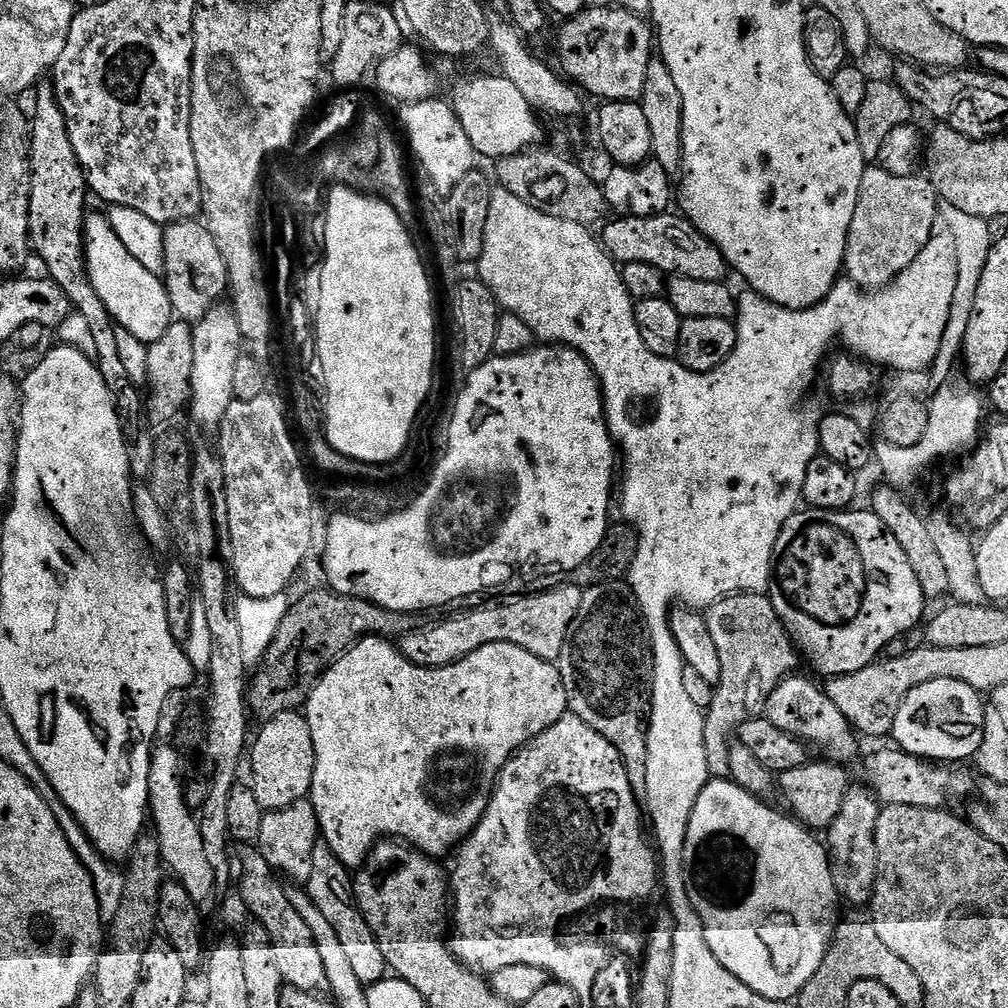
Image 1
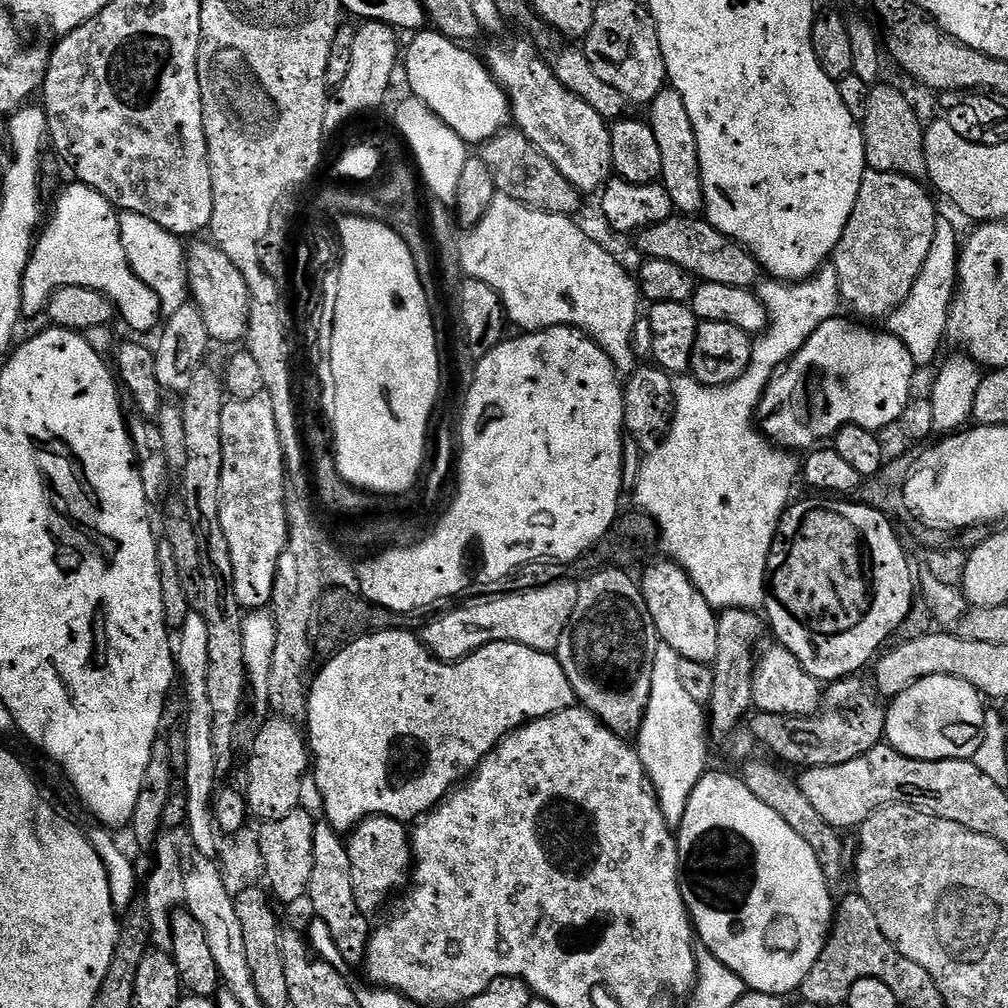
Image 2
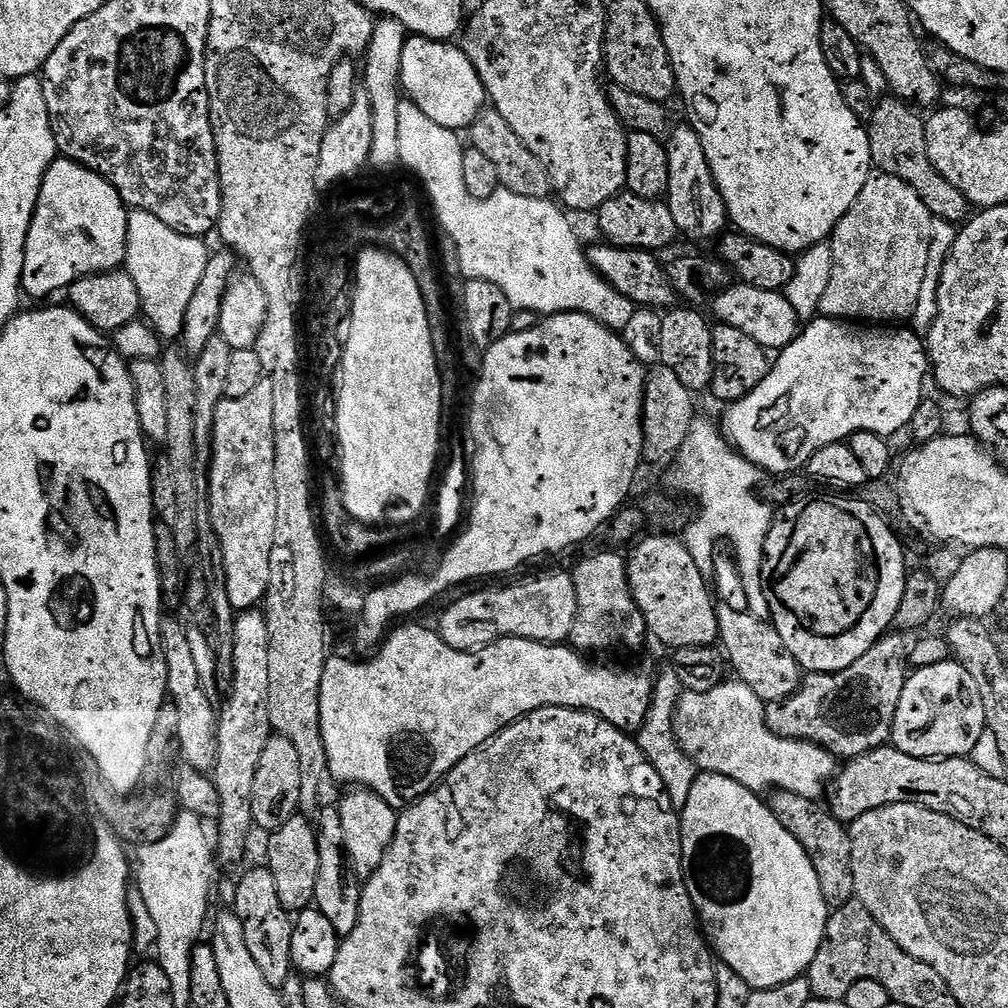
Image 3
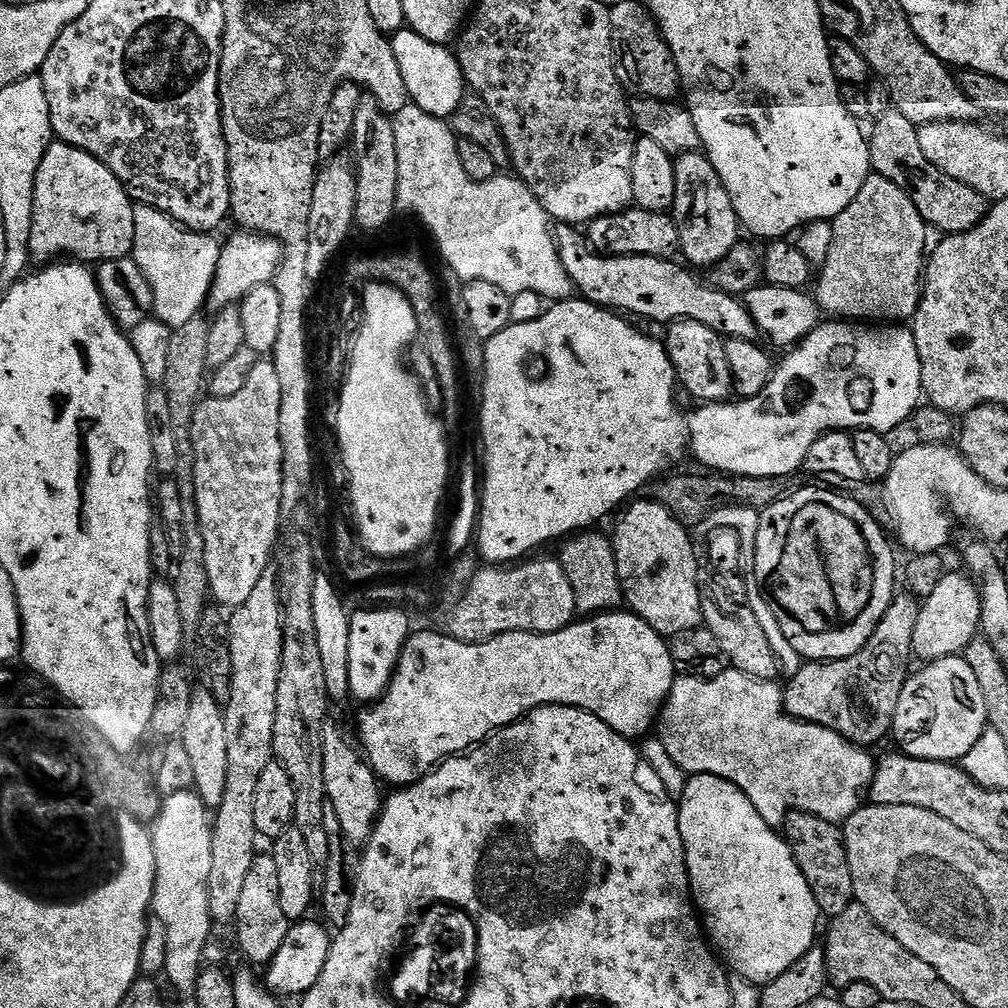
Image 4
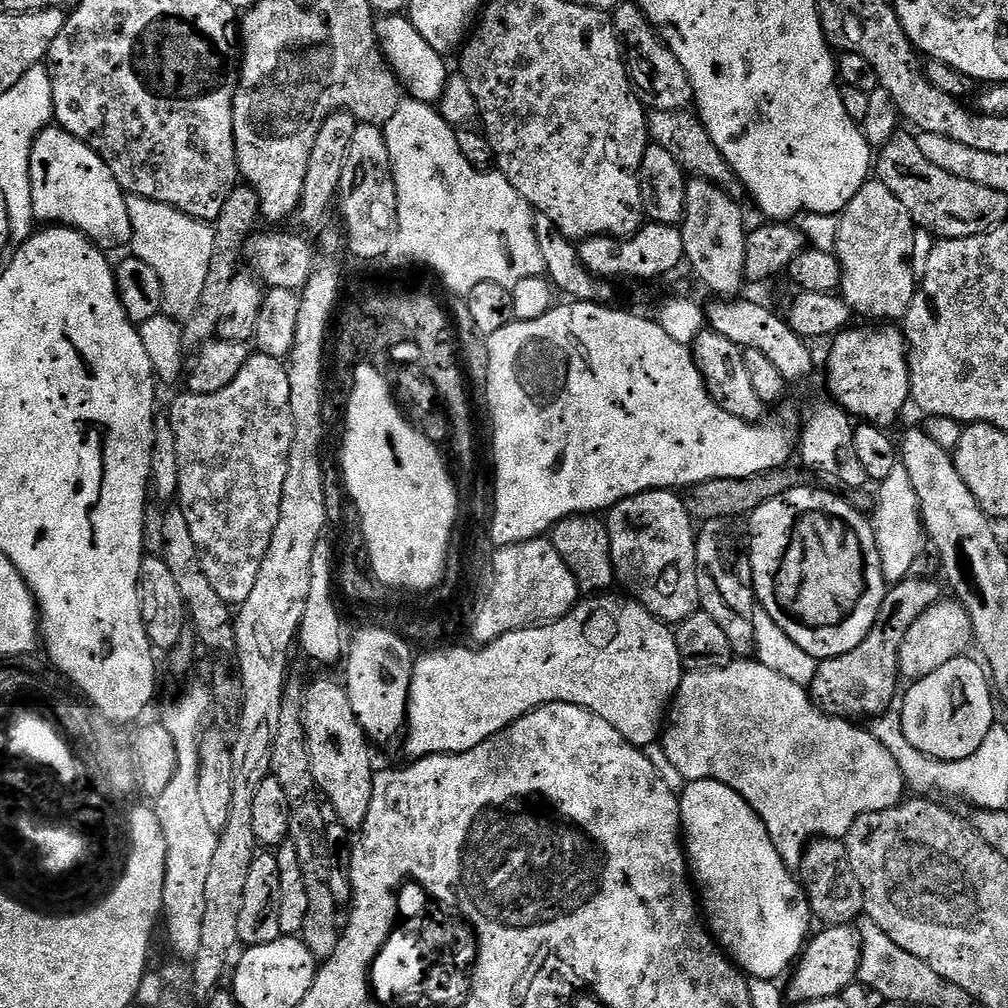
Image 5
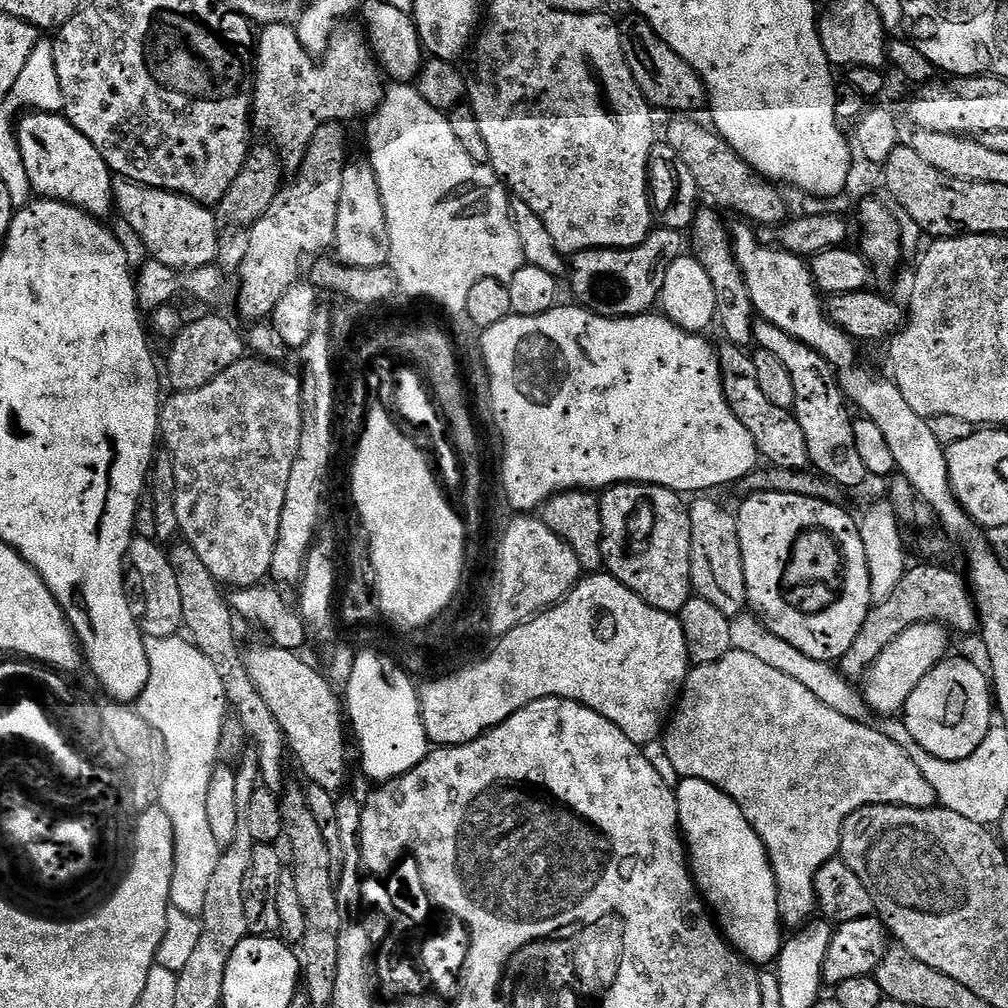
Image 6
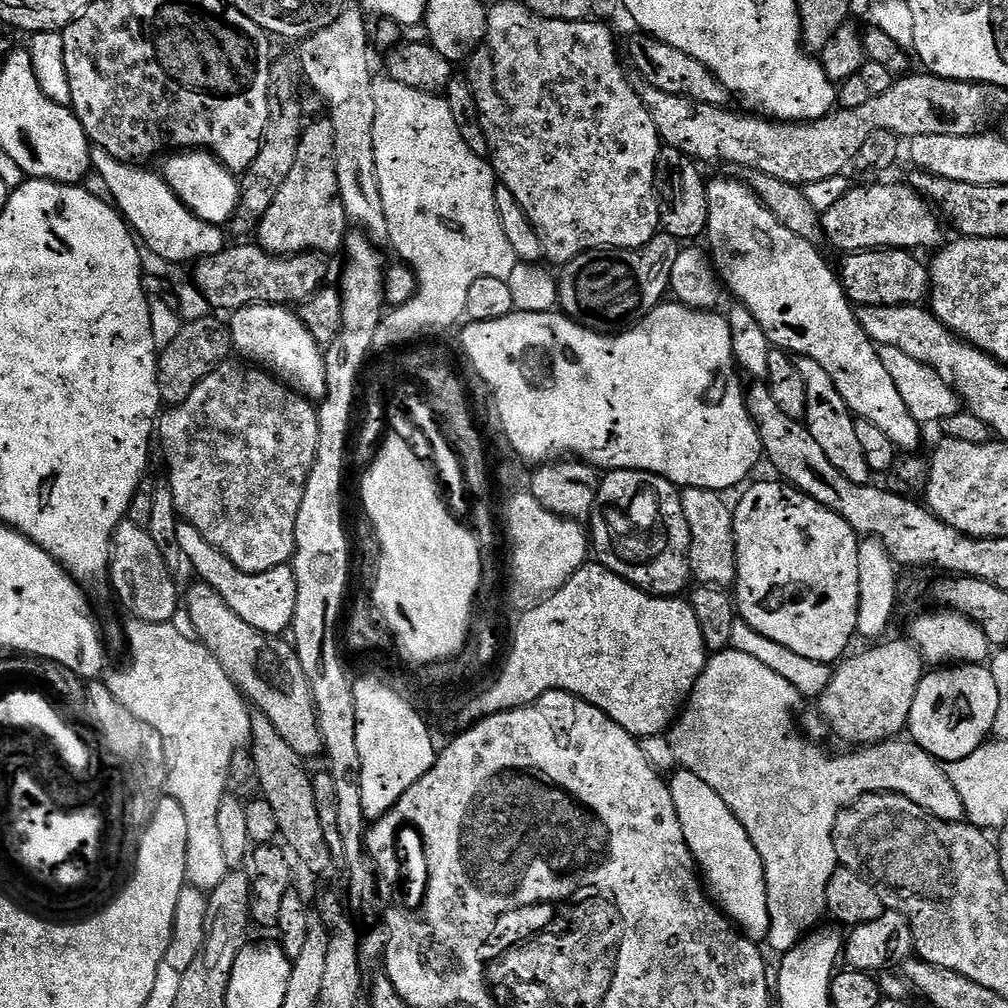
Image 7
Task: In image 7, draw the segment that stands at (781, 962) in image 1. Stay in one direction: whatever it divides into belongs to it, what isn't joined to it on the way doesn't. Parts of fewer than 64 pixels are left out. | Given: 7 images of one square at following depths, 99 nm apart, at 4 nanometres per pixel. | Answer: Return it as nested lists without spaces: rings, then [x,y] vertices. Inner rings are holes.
[[[680,770],[671,777],[670,787],[674,798],[674,810],[678,810],[678,822],[682,822],[682,834],[686,838],[686,846],[696,860],[702,883],[717,908],[744,933],[750,940],[767,941],[770,934],[770,910],[766,902],[766,878],[762,858],[758,858],[758,850],[754,850],[754,842],[750,842],[750,834],[746,834],[746,826],[734,818],[734,810],[702,782],[694,774]]]

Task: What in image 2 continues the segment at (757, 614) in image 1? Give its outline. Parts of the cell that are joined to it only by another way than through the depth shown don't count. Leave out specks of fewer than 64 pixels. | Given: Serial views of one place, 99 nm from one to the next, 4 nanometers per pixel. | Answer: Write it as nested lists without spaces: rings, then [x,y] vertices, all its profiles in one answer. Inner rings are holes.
[[[725,608],[716,617],[718,622],[718,655],[712,665],[714,671],[714,689],[708,703],[708,724],[713,732],[724,738],[732,733],[746,712],[752,708],[752,675],[755,672],[755,652],[752,644],[760,640],[760,635],[766,632],[766,624],[755,611],[746,608]]]

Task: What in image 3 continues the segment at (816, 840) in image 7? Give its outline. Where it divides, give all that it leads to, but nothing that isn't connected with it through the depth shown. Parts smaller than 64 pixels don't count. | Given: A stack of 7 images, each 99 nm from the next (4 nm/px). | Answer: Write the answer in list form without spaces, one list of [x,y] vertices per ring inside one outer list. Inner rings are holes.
[[[732,678],[732,681],[718,684],[706,693],[685,691],[680,701],[676,703],[672,729],[682,750],[701,773],[722,774],[757,794],[779,790],[802,794],[802,798],[820,800],[825,795],[832,777],[838,771],[837,757],[830,755],[827,750],[820,748],[817,744],[811,744],[809,740],[782,738],[774,734],[774,730],[766,726],[764,705],[765,701],[760,700],[758,694],[750,690],[750,686],[741,684],[739,679]]]

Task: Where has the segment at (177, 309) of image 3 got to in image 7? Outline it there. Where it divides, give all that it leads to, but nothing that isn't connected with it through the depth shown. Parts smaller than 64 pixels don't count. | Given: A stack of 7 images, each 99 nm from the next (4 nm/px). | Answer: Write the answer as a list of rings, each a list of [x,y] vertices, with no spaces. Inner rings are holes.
[[[97,147],[92,148],[92,168],[107,183],[112,195],[111,203],[127,221],[128,227],[138,237],[139,243],[145,244],[150,250],[154,250],[154,253],[158,254],[159,257],[164,258],[173,265],[180,266],[184,264],[183,260],[195,262],[203,260],[205,256],[213,256],[224,251],[226,247],[226,241],[224,241],[225,229],[219,224],[211,224],[195,216],[176,197],[174,190],[164,181],[163,175],[159,171],[147,172],[149,170],[147,167],[127,164],[118,158],[110,158],[110,154],[106,154],[106,150]]]

